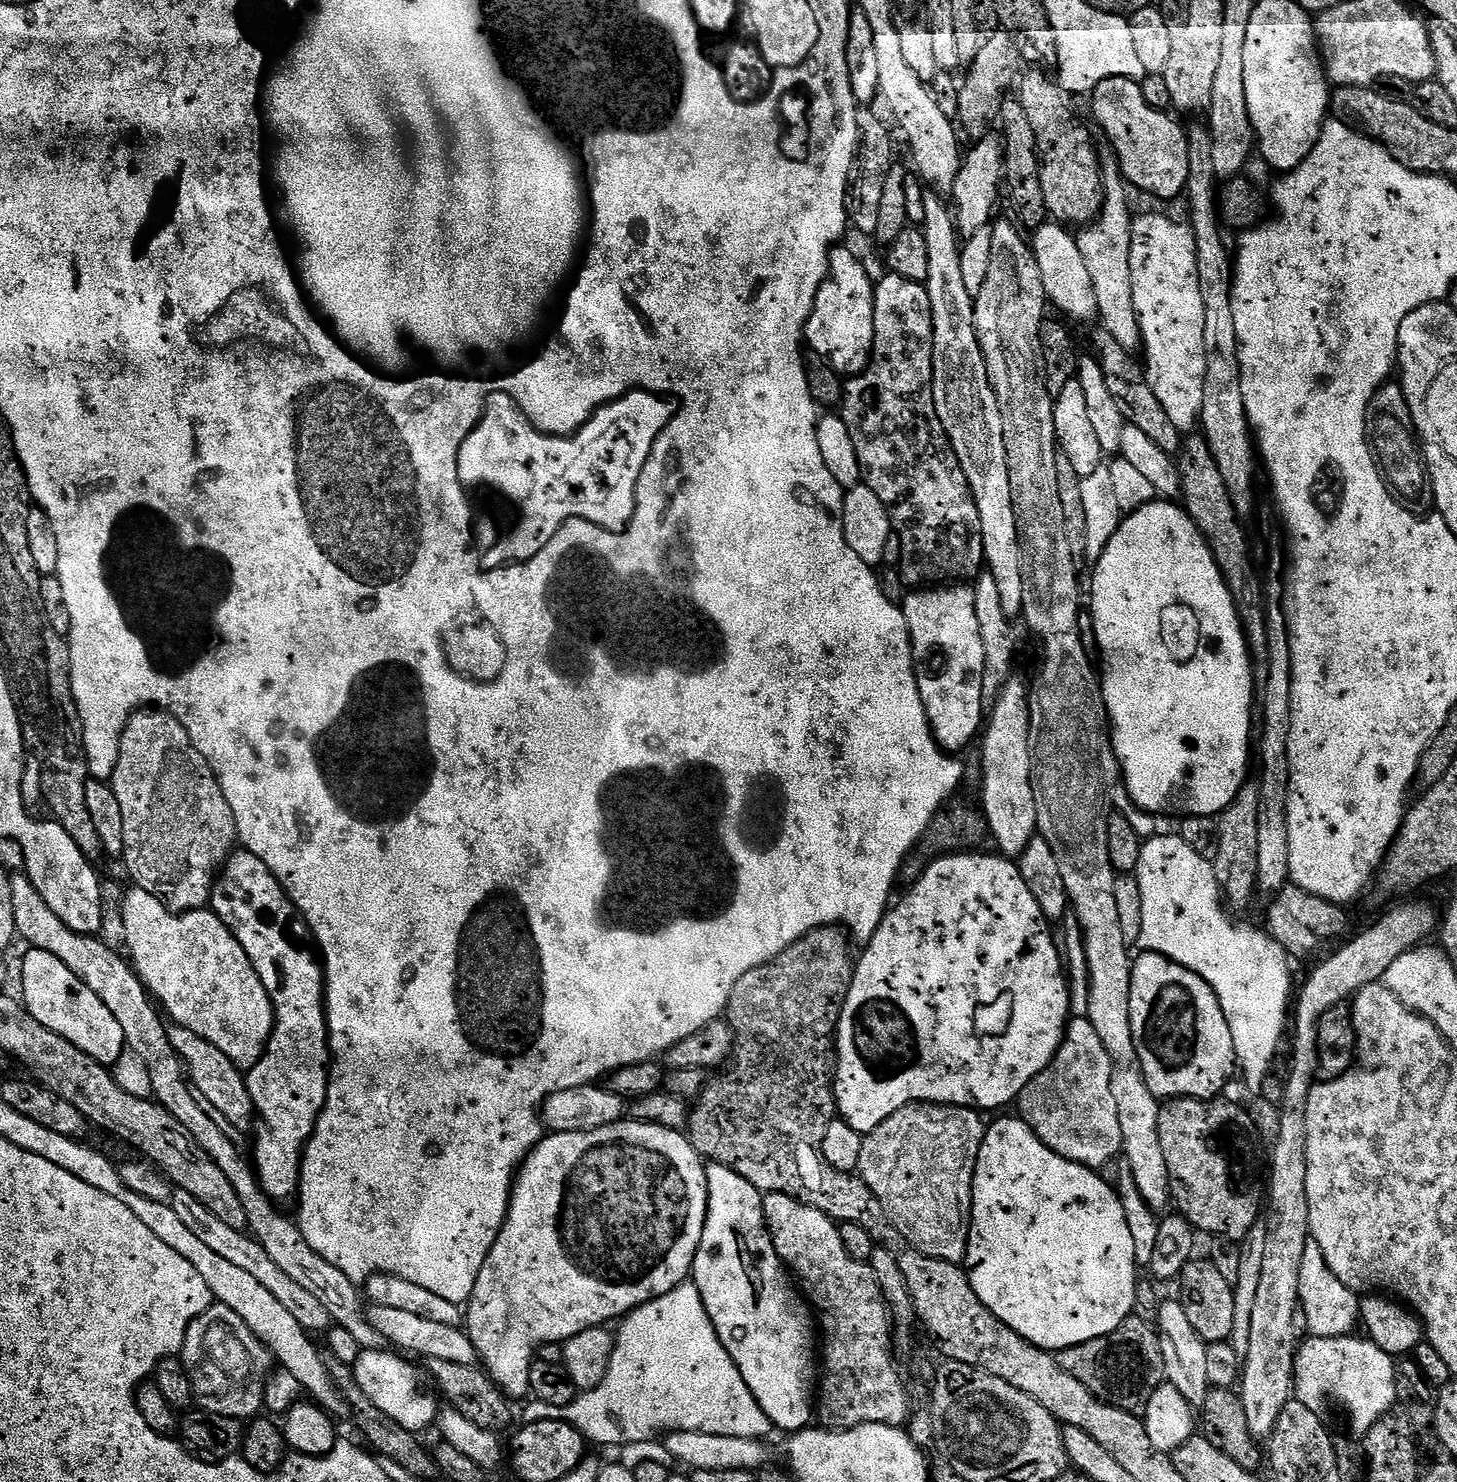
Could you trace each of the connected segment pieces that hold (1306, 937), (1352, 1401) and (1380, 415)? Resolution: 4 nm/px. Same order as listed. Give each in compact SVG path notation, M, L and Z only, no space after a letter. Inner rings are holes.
M1289 883L1280 892L1275 893L1271 900L1266 931L1272 939L1282 945L1289 957L1308 956L1311 952L1318 951L1327 940L1339 941L1348 928L1348 916L1341 905L1318 898L1302 890L1297 884Z
M1359 1335L1339 1336L1338 1338L1322 1338L1312 1336L1305 1339L1297 1347L1296 1361L1292 1378L1294 1381L1295 1399L1302 1401L1306 1406L1314 1409L1321 1407L1320 1403L1329 1396L1332 1400L1337 1400L1344 1407L1344 1412L1348 1415L1348 1424L1359 1434L1366 1434L1384 1416L1393 1411L1392 1403L1398 1400L1398 1384L1396 1388L1396 1364L1397 1361L1391 1356L1387 1356L1375 1342Z
M1395 383L1383 384L1368 403L1366 431L1374 441L1374 455L1380 466L1380 475L1384 477L1384 483L1392 489L1393 496L1408 511L1428 514L1434 508L1432 482L1424 463L1421 445L1414 437L1412 415L1404 397L1404 389L1399 383Z

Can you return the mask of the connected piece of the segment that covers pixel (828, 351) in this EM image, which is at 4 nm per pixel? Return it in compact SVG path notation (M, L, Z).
M837 246L832 249L832 256L828 259L828 278L818 290L816 305L808 319L808 325L804 327L804 337L807 347L816 351L815 355L820 358L826 357L826 363L841 377L851 378L858 376L868 368L872 360L872 349L876 330L874 328L874 302L876 290L874 276L864 269L864 264L845 246Z

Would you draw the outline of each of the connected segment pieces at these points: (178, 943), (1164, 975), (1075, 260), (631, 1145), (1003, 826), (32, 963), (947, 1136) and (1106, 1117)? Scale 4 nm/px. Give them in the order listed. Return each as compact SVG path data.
M135 886L129 889L124 896L124 940L128 943L127 955L132 968L154 997L155 1003L163 1009L173 1025L190 1030L206 1038L206 1042L218 1046L218 1050L222 1050L222 1054L226 1054L226 1058L230 1058L230 1062L234 1062L237 1068L247 1070L255 1066L272 1036L276 1025L276 1010L246 950L242 950L234 934L217 918L215 912L171 912L158 898L146 894L146 890Z
M1141 951L1132 962L1132 981L1130 982L1130 1026L1134 1034L1134 1046L1138 1054L1140 1072L1145 1078L1153 1094L1161 1101L1167 1102L1173 1098L1187 1098L1190 1100L1210 1100L1221 1095L1220 1092L1228 1084L1232 1072L1237 1071L1238 1061L1234 1050L1234 1034L1230 1034L1230 1022L1226 1022L1226 1014L1222 1014L1222 1006L1214 994L1214 990L1198 974L1186 970L1186 966L1176 964L1168 956L1163 956L1157 952Z
M1045 222L1035 229L1031 237L1032 252L1038 262L1038 270L1042 274L1042 286L1045 297L1060 312L1065 312L1072 320L1097 319L1100 307L1094 290L1094 282L1090 282L1090 270L1086 270L1086 262L1082 259L1082 250L1078 250L1076 236L1068 233L1063 223Z
M625 1118L618 1124L610 1126L602 1126L598 1130L590 1130L589 1132L554 1132L545 1135L544 1139L536 1143L535 1148L528 1153L528 1156L522 1161L518 1171L514 1176L512 1186L512 1198L508 1202L508 1216L504 1219L502 1230L498 1234L498 1238L494 1242L494 1246L490 1250L490 1254L486 1258L486 1262L482 1262L482 1270L478 1274L478 1282L474 1282L474 1290L467 1297L466 1303L466 1331L468 1336L474 1342L476 1347L476 1355L482 1361L483 1367L486 1369L492 1381L495 1382L509 1398L517 1398L516 1396L528 1396L530 1389L528 1387L528 1379L530 1378L530 1370L534 1361L537 1359L537 1352L544 1343L558 1343L563 1345L564 1341L574 1338L574 1334L582 1334L582 1330L587 1328L598 1328L601 1326L611 1325L611 1320L619 1321L621 1318L634 1311L636 1308L642 1307L643 1304L649 1304L651 1300L662 1298L662 1294L670 1294L670 1290L674 1290L678 1285L685 1283L689 1279L692 1271L692 1263L696 1257L696 1251L700 1248L702 1242L702 1230L706 1222L706 1214L708 1213L708 1173L706 1171L705 1161L694 1150L694 1146L688 1140L684 1132L675 1132L674 1130L666 1130L662 1126L654 1126L653 1124L643 1124L641 1120Z
M1019 678L1009 680L1000 691L1000 697L991 705L984 740L984 764L982 763L982 785L984 804L982 811L988 819L991 839L1001 853L1009 858L1020 858L1031 840L1038 836L1036 830L1036 803L1034 786L1030 778L1030 714L1028 694L1030 688Z
M34 947L26 952L22 960L21 997L28 1013L104 1067L115 1065L126 1050L126 1042L121 1025L106 1004L56 956Z
M917 1102L899 1108L886 1122L882 1122L864 1136L858 1175L882 1202L890 1222L922 1254L963 1265L968 1254L968 1239L972 1225L972 1187L978 1150L982 1150L986 1120L974 1108L957 1104L929 1104Z
M1086 1016L1073 1017L1055 1058L1021 1090L1019 1119L1028 1124L1054 1154L1070 1162L1085 1164L1093 1170L1113 1163L1121 1155L1123 1140L1111 1090L1112 1070L1112 1059L1093 1024Z

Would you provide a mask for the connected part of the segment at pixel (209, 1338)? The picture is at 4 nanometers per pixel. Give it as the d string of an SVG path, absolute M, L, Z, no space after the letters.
M219 1302L209 1305L201 1316L193 1315L184 1339L182 1359L192 1383L192 1395L203 1411L247 1421L264 1408L274 1357L230 1306Z

